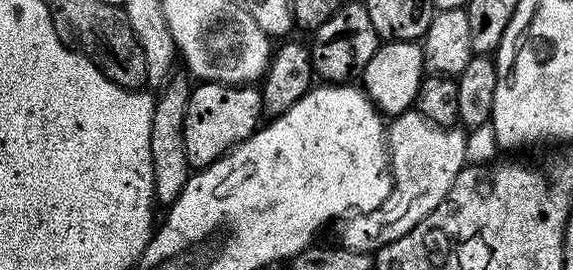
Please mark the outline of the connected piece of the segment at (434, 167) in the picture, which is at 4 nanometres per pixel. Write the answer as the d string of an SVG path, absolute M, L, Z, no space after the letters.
M414 109L394 116L386 128L389 140L389 166L393 186L391 196L375 211L356 212L341 224L340 246L357 252L373 253L409 233L449 193L457 173L467 163L467 136L458 126L442 127Z

